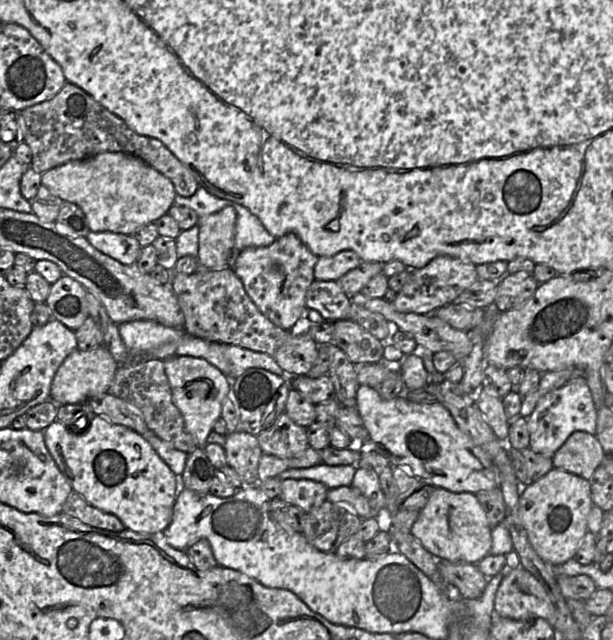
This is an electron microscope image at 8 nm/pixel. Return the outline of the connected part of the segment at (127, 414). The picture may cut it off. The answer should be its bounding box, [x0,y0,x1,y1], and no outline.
[86,393,149,435]

